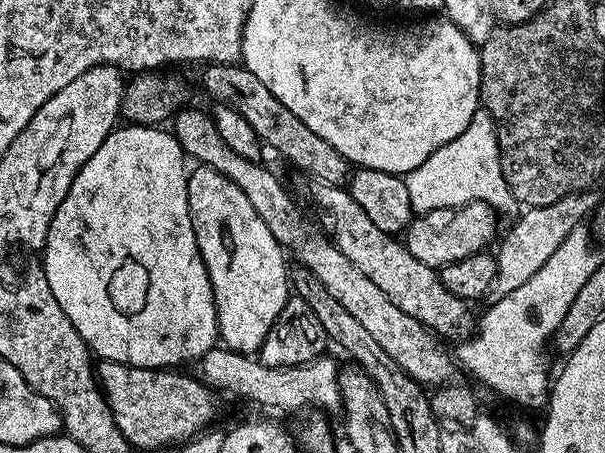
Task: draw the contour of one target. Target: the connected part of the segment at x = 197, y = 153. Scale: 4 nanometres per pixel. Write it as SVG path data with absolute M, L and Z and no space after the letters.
M189 109L179 110L172 119L172 134L182 146L183 152L191 160L196 159L194 161L201 166L210 167L234 182L242 190L244 197L252 201L252 209L260 213L260 221L268 225L272 237L276 237L276 241L291 256L294 254L301 266L311 271L320 281L320 285L324 285L324 289L328 289L328 293L332 293L332 297L340 301L340 305L344 305L344 309L348 309L348 313L352 313L352 317L356 317L356 321L360 321L360 325L364 325L368 333L372 333L372 337L390 354L391 359L395 359L417 383L445 384L446 351L437 343L439 340L435 332L420 321L408 317L408 313L396 309L390 298L380 293L380 289L376 289L376 285L372 285L372 281L368 281L368 277L364 277L364 273L360 273L360 269L356 269L356 265L352 265L352 261L348 261L348 257L344 257L344 253L340 253L333 242L321 243L314 239L305 217L298 212L298 207L294 204L293 197L286 192L285 185L268 168L262 167L263 164L250 162L232 152L230 146L224 145L213 118L207 112L205 114L198 109Z

